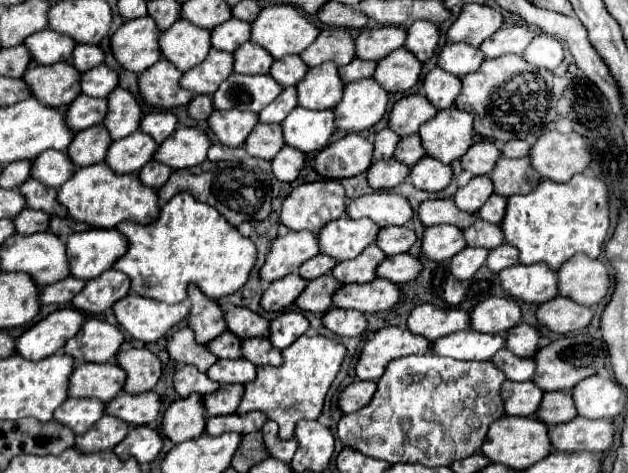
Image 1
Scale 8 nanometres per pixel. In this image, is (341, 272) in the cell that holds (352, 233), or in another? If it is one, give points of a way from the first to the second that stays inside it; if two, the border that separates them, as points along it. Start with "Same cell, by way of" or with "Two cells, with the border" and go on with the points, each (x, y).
Two cells, with the border (337, 262), (356, 258), (356, 256), (359, 256), (364, 251), (364, 248), (367, 248), (370, 244), (375, 243)

